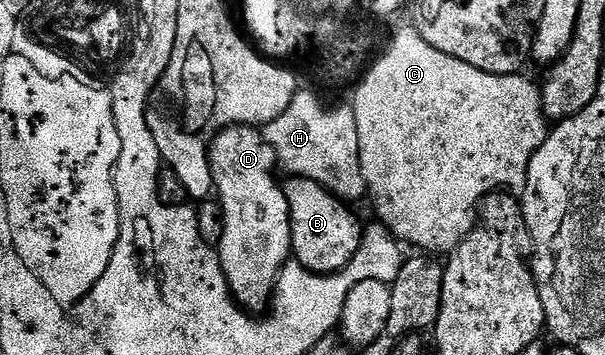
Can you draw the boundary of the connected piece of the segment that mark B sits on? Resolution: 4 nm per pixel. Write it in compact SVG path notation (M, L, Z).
M290 177L283 189L289 205L292 257L312 274L335 274L353 259L361 246L362 227L348 210L346 203L310 178Z

